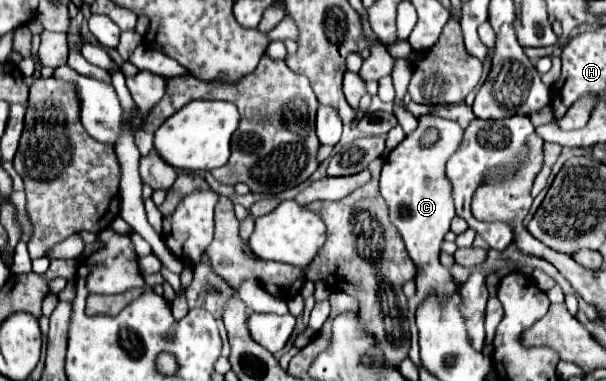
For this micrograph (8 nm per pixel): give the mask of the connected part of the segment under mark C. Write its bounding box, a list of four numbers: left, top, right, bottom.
[380,113,464,322]

